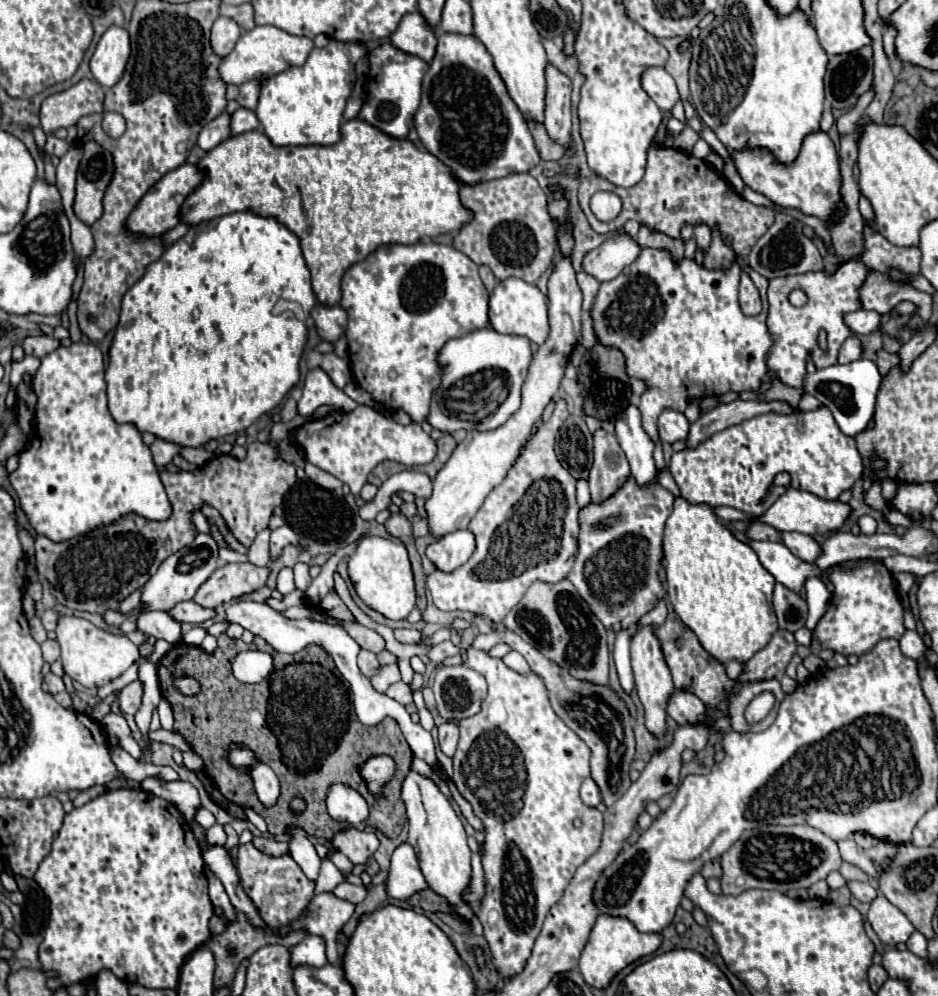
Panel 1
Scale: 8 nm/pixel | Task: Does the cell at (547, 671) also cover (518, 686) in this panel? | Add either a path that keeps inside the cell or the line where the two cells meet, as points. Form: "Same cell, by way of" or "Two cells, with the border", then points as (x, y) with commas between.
Two cells, with the border (533, 676), (541, 678), (544, 682), (549, 702), (555, 714), (585, 742)

